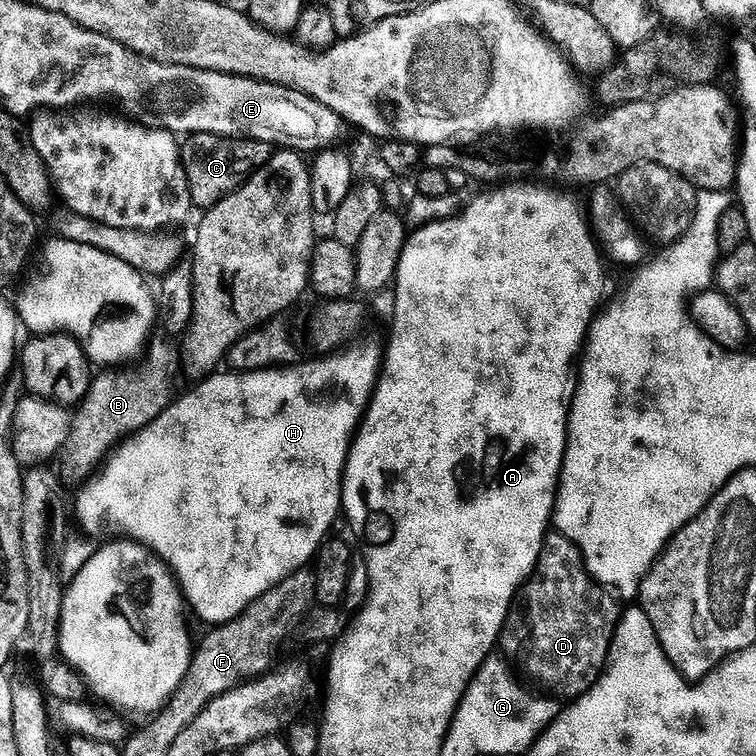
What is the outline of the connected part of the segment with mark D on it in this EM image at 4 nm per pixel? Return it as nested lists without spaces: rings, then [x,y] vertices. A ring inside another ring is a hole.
[[[563,534],[549,535],[545,550],[540,555],[540,564],[522,596],[524,609],[520,612],[520,625],[517,628],[509,627],[503,633],[498,655],[518,668],[520,664],[519,671],[522,676],[524,671],[523,679],[531,685],[533,696],[561,706],[567,705],[595,686],[608,666],[612,655],[612,639],[616,637],[616,627],[622,615],[621,605],[616,605],[615,599],[617,597],[609,589],[593,580],[588,567],[584,565],[584,555],[574,541],[568,540]]]

